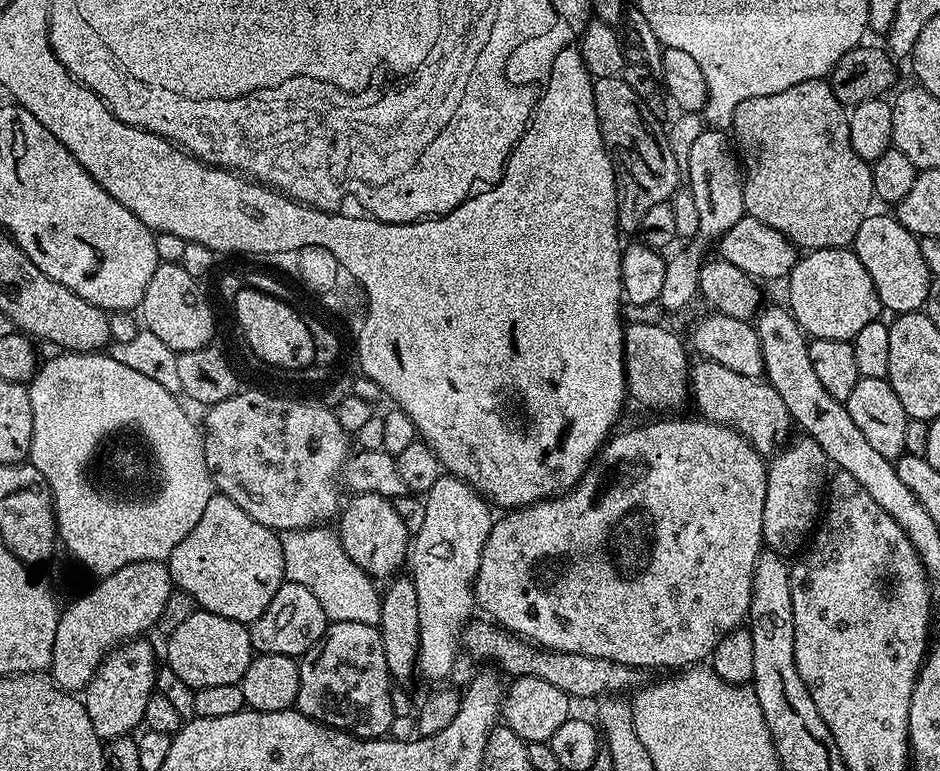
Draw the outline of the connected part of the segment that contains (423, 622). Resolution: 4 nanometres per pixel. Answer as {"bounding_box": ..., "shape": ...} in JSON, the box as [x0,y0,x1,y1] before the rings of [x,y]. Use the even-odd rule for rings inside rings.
{"bounding_box":[410,474,494,680],"shape":[[[441,474],[438,482],[430,486],[423,497],[426,518],[422,528],[410,540],[410,575],[414,590],[418,590],[418,618],[420,619],[420,649],[418,650],[418,672],[428,680],[444,680],[456,664],[458,637],[465,625],[473,619],[474,585],[478,566],[482,562],[482,550],[494,523],[493,509],[489,501],[475,492],[465,480],[451,474]]]}

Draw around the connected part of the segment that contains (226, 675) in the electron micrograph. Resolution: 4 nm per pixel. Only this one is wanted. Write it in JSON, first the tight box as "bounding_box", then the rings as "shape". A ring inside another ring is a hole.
{"bounding_box":[166,610,254,689],"shape":[[[203,610],[192,612],[190,618],[186,618],[186,622],[182,622],[182,626],[178,626],[178,630],[167,637],[166,644],[166,666],[174,670],[174,674],[178,674],[182,682],[186,682],[186,686],[195,689],[239,684],[254,655],[250,634],[245,625]]]}

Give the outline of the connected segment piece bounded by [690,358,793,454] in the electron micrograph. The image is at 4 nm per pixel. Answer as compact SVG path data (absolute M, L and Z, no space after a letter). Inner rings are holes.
M697 359L690 368L690 400L703 419L712 424L732 428L739 436L745 436L762 454L773 451L772 444L787 441L788 428L793 427L792 416L782 402L782 394L763 379L746 378L727 366L718 366L713 360Z

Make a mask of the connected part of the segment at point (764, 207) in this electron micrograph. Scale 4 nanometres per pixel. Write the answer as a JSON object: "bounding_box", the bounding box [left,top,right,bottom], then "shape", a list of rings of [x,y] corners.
{"bounding_box":[730,78,874,250],"shape":[[[821,78],[810,82],[798,82],[798,86],[790,86],[790,90],[778,90],[778,94],[746,98],[746,102],[738,102],[738,110],[734,110],[730,132],[734,137],[739,159],[742,161],[744,211],[747,215],[753,216],[758,222],[762,222],[774,230],[778,230],[800,250],[848,248],[851,245],[852,239],[858,234],[858,226],[862,226],[864,219],[873,211],[874,182],[872,181],[872,166],[869,161],[858,158],[858,154],[854,154],[854,146],[850,146],[848,112],[845,105],[840,104],[838,98],[834,98],[834,90],[827,79]]]}

